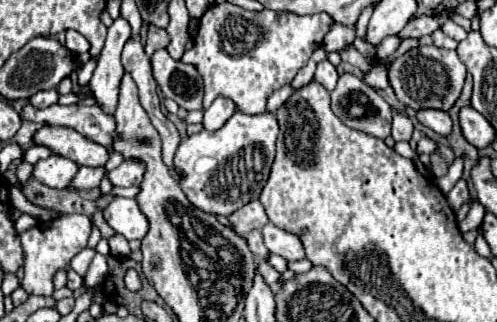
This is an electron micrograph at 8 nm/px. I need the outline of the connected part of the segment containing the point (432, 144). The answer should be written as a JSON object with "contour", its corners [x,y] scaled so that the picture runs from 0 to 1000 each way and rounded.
{"contour":[[[853,422],[839,447],[841,478],[877,478],[877,472],[881,472],[881,447],[877,447],[877,435],[869,435],[861,422]]]}

